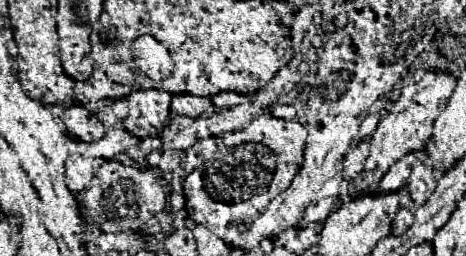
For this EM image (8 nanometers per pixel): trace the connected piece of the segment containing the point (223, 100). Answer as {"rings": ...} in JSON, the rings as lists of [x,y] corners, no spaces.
{"rings":[[[223,91],[211,97],[211,103],[217,107],[235,107],[239,103],[245,103],[245,99],[249,99],[249,95],[241,95],[235,91]]]}

